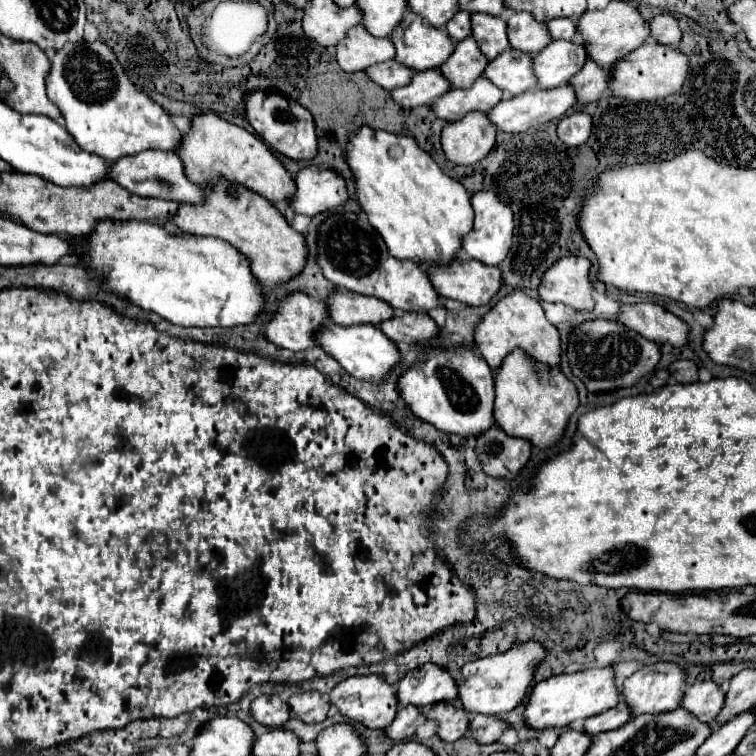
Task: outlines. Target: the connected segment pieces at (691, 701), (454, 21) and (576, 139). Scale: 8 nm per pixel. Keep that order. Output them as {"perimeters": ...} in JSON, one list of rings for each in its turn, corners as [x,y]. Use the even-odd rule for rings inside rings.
{"perimeters":[[[[704,681],[684,689],[680,707],[692,713],[698,721],[712,725],[712,721],[716,719],[716,713],[720,713],[724,705],[722,701],[724,701],[724,693],[720,691],[720,687],[712,681]]],[[[456,13],[448,23],[446,23],[446,33],[450,35],[452,41],[460,41],[470,35],[470,15],[468,13]]],[[[574,113],[558,123],[558,137],[568,147],[580,147],[588,141],[592,131],[592,117],[588,113]]]]}

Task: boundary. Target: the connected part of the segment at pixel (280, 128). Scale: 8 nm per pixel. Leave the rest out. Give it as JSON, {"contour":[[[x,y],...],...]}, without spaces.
{"contour":[[[256,93],[256,97],[248,97],[246,105],[246,119],[254,127],[254,131],[268,143],[272,145],[278,153],[298,159],[298,161],[308,161],[318,153],[318,139],[316,139],[316,125],[308,109],[302,105],[292,103],[286,97],[280,97],[278,93]]]}

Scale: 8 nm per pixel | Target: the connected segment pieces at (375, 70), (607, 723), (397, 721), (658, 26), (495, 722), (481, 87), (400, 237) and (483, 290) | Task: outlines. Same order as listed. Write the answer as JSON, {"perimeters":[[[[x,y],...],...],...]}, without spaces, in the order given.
{"perimeters":[[[[394,59],[370,65],[366,69],[366,75],[370,77],[370,81],[374,81],[386,91],[396,89],[396,85],[406,85],[406,81],[412,79],[412,73],[408,73],[408,69],[404,69],[402,65],[396,65]]],[[[620,701],[614,709],[608,709],[600,715],[594,715],[594,717],[588,717],[584,721],[584,733],[594,737],[596,733],[602,733],[602,731],[612,731],[612,729],[618,729],[622,727],[626,721],[628,721],[628,707],[624,705],[624,701]]],[[[408,705],[408,709],[400,709],[392,721],[392,725],[388,725],[384,729],[384,735],[392,741],[406,741],[410,739],[416,729],[424,723],[424,715],[420,713],[420,709],[412,709],[412,705]]],[[[668,13],[656,15],[648,25],[650,25],[650,37],[656,43],[668,45],[668,47],[676,47],[680,43],[682,31],[680,31],[678,21],[672,15],[668,15]]],[[[472,715],[468,721],[468,729],[470,729],[470,737],[480,743],[494,743],[506,729],[508,725],[504,721],[500,721],[498,717],[484,717],[484,715]]],[[[478,77],[468,89],[450,89],[440,99],[436,99],[430,109],[438,119],[458,121],[470,111],[488,113],[488,109],[492,109],[500,97],[500,89],[496,89],[490,81],[484,81],[484,77]]],[[[360,127],[346,147],[346,163],[356,177],[358,201],[362,211],[368,215],[370,225],[382,235],[388,253],[396,259],[410,259],[424,265],[448,265],[462,249],[464,235],[472,229],[474,211],[470,205],[470,195],[462,183],[448,177],[438,163],[430,159],[426,151],[418,147],[412,137],[398,137],[384,131]]],[[[456,257],[448,269],[426,269],[442,297],[456,299],[474,307],[490,303],[502,287],[502,271],[470,259],[470,265]]]]}

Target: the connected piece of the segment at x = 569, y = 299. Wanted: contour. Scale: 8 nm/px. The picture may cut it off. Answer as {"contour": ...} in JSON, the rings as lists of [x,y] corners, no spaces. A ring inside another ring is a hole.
{"contour":[[[562,257],[556,265],[552,265],[552,269],[546,271],[542,279],[542,301],[564,303],[578,311],[590,311],[594,307],[590,269],[592,263],[584,257]]]}

